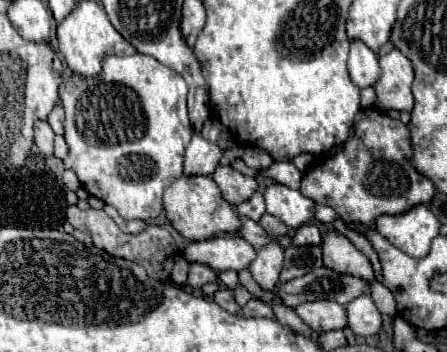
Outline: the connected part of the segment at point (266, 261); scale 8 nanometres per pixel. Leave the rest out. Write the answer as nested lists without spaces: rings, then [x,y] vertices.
[[[270,243],[258,251],[254,265],[250,263],[248,271],[262,289],[274,289],[278,283],[278,275],[282,271],[282,259],[284,259],[284,249],[276,243]]]

